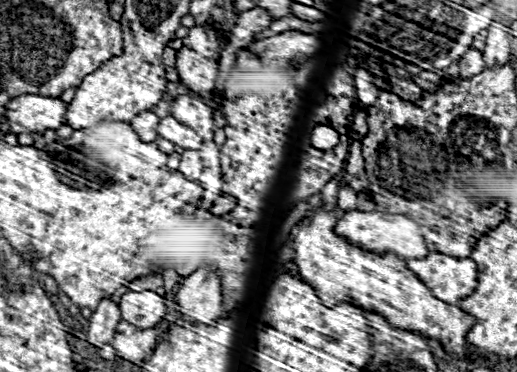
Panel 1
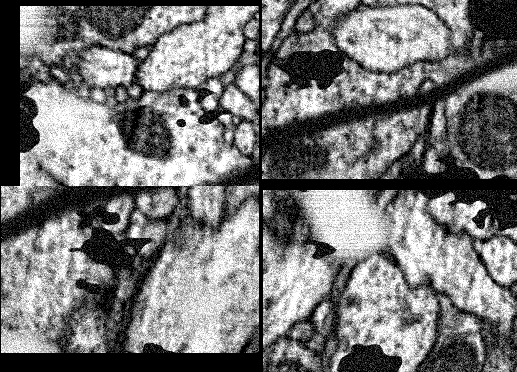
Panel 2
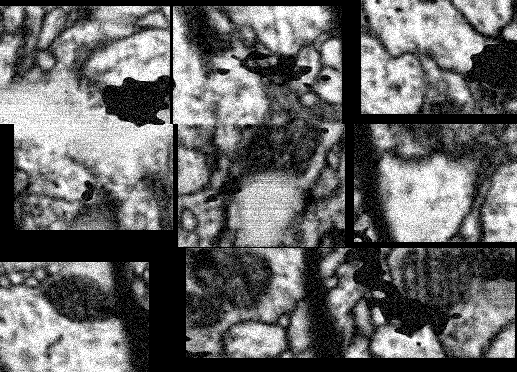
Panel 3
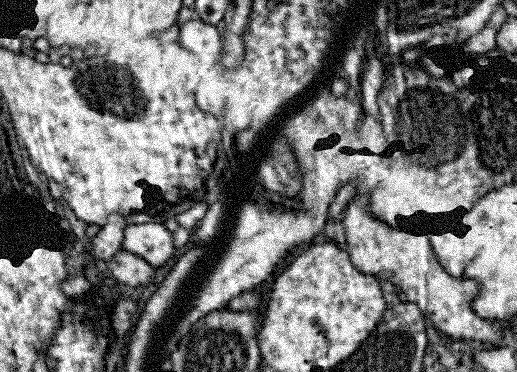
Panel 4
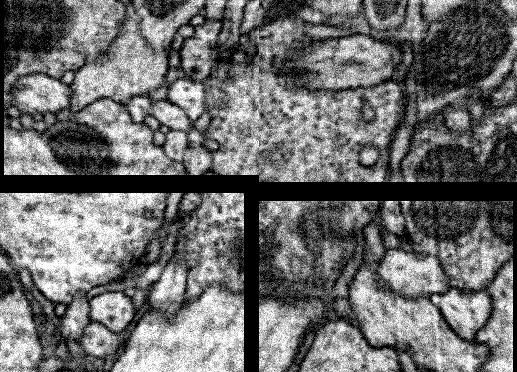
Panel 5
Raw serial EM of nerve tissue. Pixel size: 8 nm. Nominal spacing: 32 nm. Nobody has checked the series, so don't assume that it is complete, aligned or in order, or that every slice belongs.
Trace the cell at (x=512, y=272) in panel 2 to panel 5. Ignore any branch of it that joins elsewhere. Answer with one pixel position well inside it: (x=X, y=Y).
(x=466, y=312)

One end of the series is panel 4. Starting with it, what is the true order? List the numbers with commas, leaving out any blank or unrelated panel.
4, 5, 3, 1, 2

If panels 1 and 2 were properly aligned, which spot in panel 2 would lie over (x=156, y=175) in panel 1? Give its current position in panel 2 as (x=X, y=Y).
(x=214, y=147)

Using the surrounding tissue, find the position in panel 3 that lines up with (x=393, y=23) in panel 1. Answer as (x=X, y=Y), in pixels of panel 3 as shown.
(x=260, y=146)

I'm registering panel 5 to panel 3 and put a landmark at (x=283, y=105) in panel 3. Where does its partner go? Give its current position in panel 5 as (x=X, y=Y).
(x=55, y=353)

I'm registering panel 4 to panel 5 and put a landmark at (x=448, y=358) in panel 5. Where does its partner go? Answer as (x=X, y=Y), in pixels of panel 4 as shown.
(x=433, y=291)

